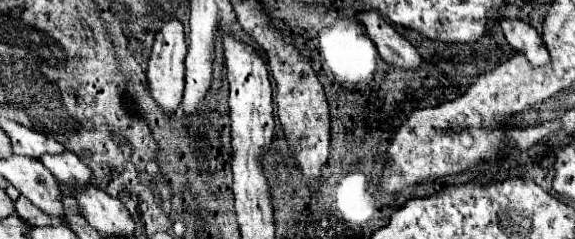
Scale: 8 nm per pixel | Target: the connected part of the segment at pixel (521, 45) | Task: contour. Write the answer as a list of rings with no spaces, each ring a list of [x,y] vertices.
[[[502,19],[502,31],[508,39],[508,43],[524,53],[524,57],[528,59],[528,63],[532,67],[544,67],[550,65],[550,55],[542,43],[542,37],[536,33],[536,29],[532,29],[528,23],[524,21],[516,21],[516,19]]]

